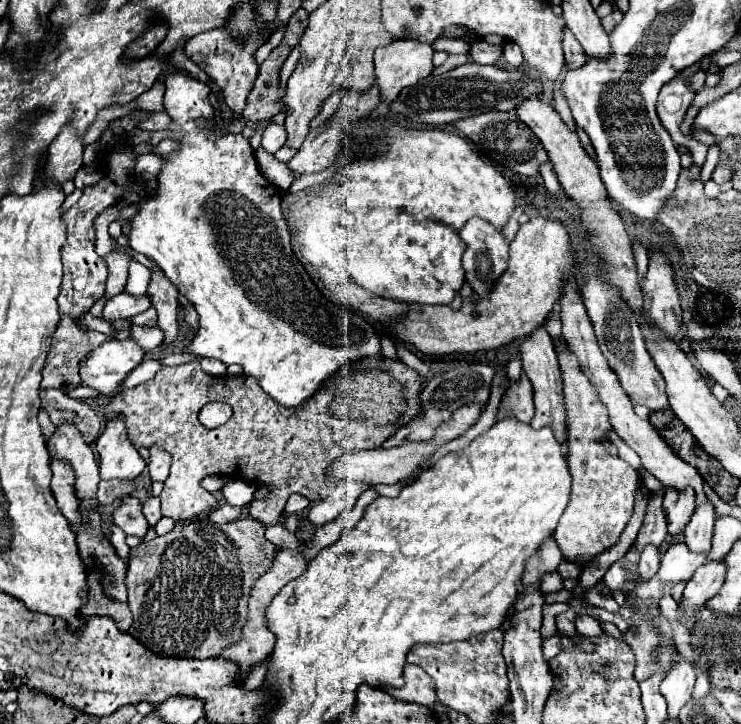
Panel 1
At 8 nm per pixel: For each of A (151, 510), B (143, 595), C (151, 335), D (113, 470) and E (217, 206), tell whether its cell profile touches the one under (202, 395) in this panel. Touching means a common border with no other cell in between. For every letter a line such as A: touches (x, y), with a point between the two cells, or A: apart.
A: touches (160, 506)
B: touches (256, 520)
C: apart
D: touches (125, 428)
E: touches (281, 403)

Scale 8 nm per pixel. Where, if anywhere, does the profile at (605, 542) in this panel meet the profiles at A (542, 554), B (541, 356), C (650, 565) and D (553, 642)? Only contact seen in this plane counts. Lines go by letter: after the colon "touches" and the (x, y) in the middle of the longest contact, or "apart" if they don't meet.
A: touches (558, 546)
B: touches (563, 401)
C: apart
D: apart

